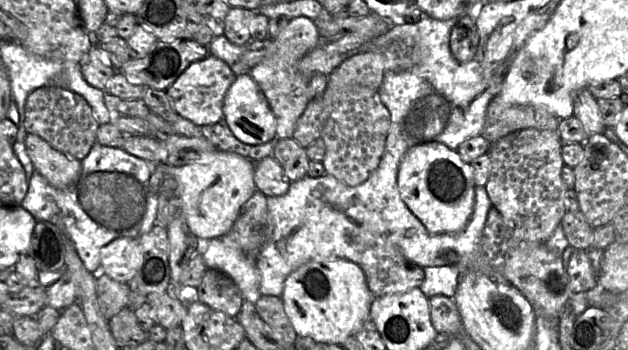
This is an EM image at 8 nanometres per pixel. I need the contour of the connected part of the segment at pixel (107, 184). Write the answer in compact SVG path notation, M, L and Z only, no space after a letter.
M96 142L81 160L80 175L72 185L56 188L35 170L20 205L37 221L49 221L57 227L64 225L86 269L97 274L101 270L100 250L103 246L122 237L139 239L154 227L159 198L150 189L151 174L152 164L148 161L122 148Z

